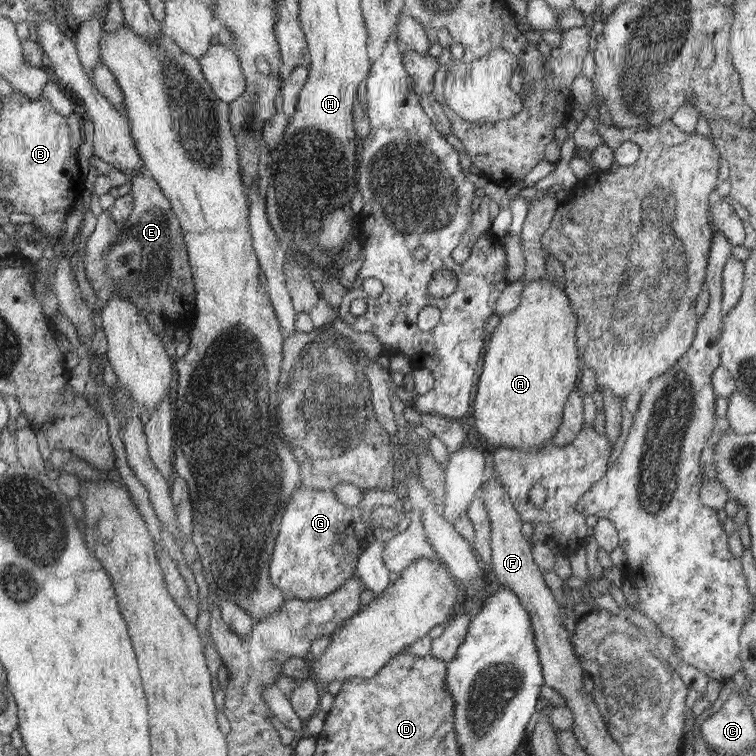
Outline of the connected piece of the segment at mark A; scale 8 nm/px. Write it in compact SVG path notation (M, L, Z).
M542 277L524 285L524 289L520 294L520 305L516 310L510 314L502 315L500 322L496 328L491 332L489 339L486 343L485 364L482 367L481 380L477 386L477 398L474 399L474 424L476 424L475 435L484 442L485 445L491 449L495 448L516 448L516 449L540 449L544 448L544 442L555 438L556 430L560 430L560 418L562 418L562 408L569 402L569 396L572 390L576 388L578 376L580 376L580 362L581 356L578 356L577 345L577 326L578 319L574 313L572 301L569 295L565 292L564 284L554 283L553 280Z

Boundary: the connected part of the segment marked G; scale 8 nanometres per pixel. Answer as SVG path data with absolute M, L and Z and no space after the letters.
M301 485L293 493L281 519L270 577L286 599L326 599L342 587L354 574L354 566L362 554L364 537L356 536L352 526L352 510L337 499L337 494Z

